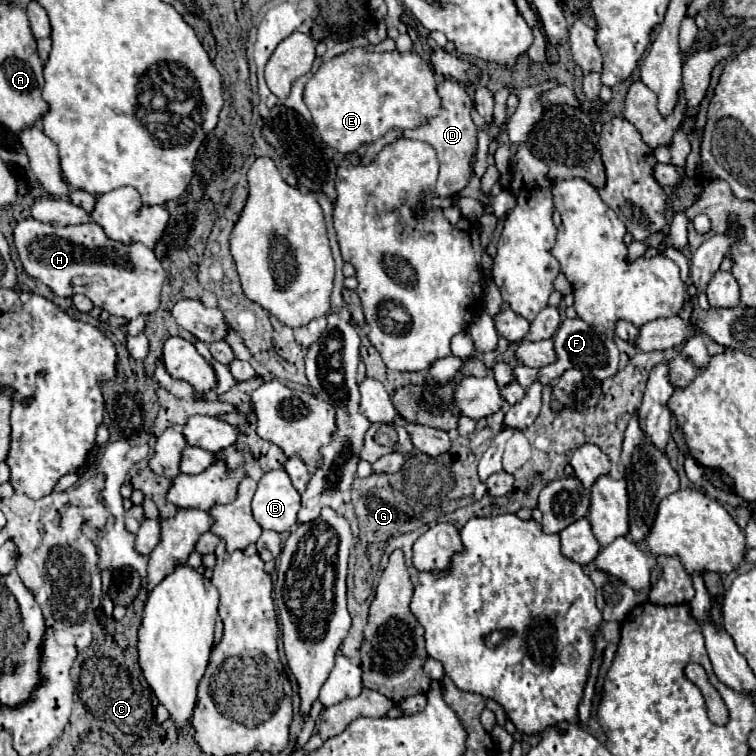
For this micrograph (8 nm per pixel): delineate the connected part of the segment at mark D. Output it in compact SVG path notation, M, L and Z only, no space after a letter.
M452 79L442 81L438 85L438 95L442 101L442 113L436 119L430 119L428 123L422 123L416 129L404 131L404 135L410 139L426 141L436 149L438 161L440 161L440 175L438 175L438 183L432 193L438 197L448 197L448 195L454 195L456 191L460 191L462 187L466 187L466 183L472 175L470 159L476 149L476 125L472 123L472 117L470 117L472 101L458 81L452 81Z

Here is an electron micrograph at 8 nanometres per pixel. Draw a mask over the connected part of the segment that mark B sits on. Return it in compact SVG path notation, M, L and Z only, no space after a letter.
M274 469L262 475L252 499L252 515L262 529L276 533L290 531L296 525L300 511L300 493L292 487L284 469Z

